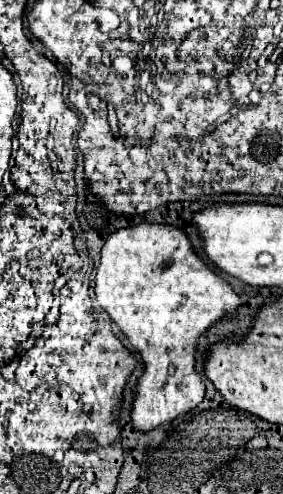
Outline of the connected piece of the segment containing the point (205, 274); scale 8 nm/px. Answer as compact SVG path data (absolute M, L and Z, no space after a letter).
M138 224L116 230L104 242L100 252L100 266L96 270L96 300L124 332L130 344L140 352L146 368L138 380L134 394L132 424L138 430L154 430L160 424L172 422L180 414L194 410L204 398L204 382L196 372L196 348L198 338L226 314L234 314L240 306L240 296L232 286L218 276L206 262L194 252L188 236L174 224Z

